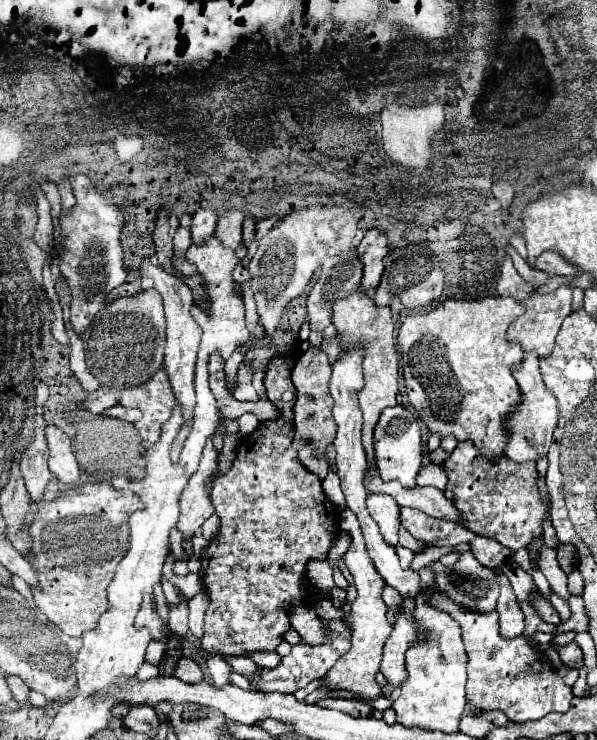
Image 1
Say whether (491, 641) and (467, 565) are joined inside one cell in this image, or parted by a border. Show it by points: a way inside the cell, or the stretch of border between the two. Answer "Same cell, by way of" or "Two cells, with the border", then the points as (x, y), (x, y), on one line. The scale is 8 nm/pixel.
Two cells, with the border (439, 591), (449, 594), (449, 597), (455, 603), (458, 603), (466, 610), (478, 611), (484, 614), (495, 611)

